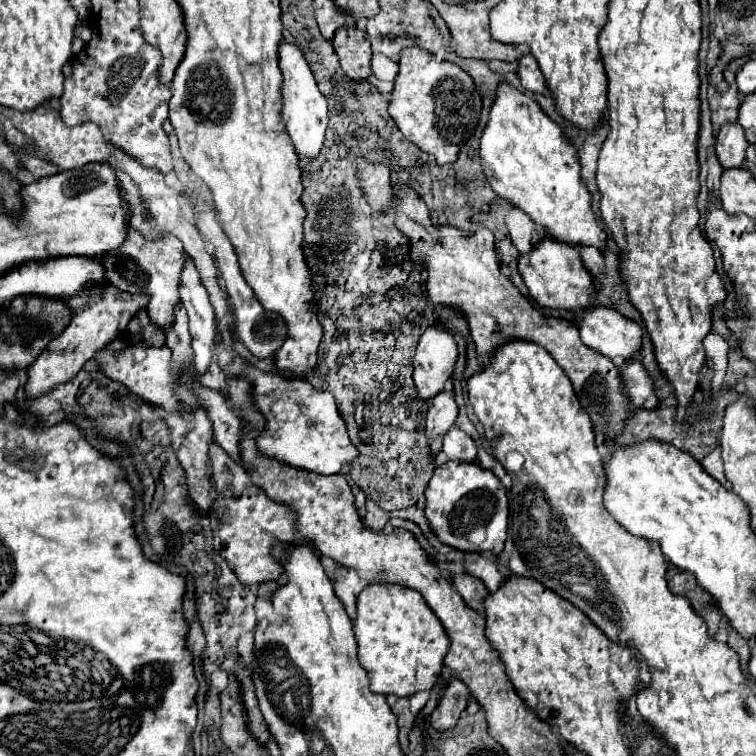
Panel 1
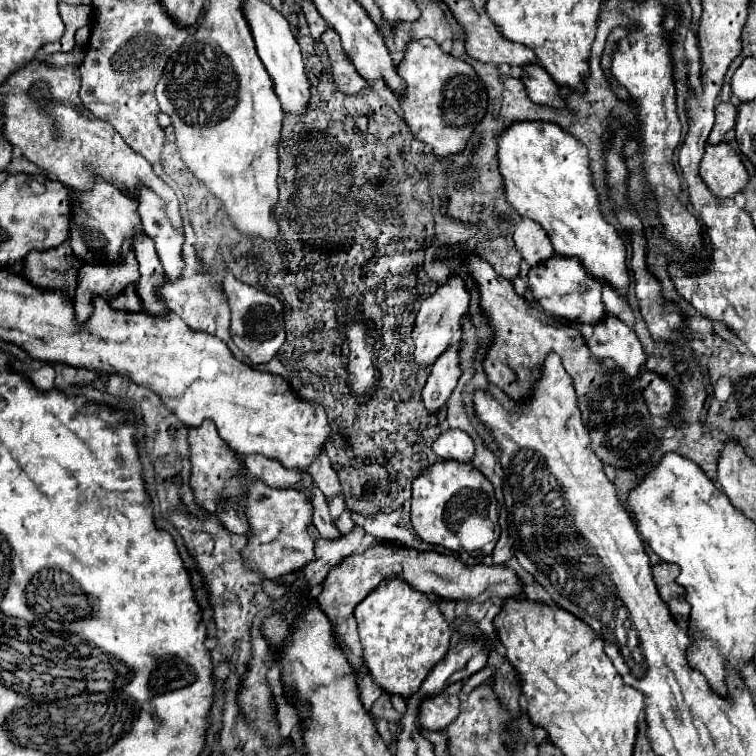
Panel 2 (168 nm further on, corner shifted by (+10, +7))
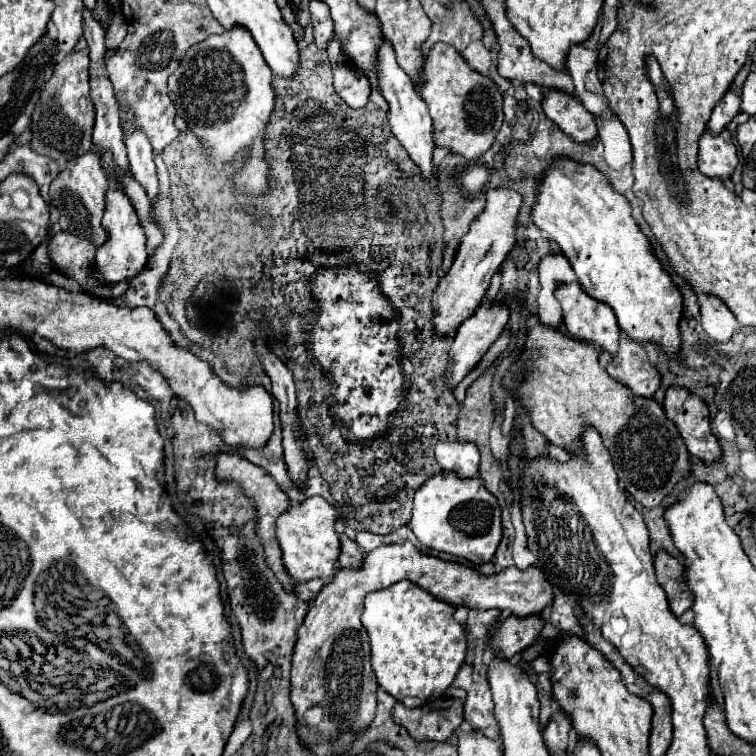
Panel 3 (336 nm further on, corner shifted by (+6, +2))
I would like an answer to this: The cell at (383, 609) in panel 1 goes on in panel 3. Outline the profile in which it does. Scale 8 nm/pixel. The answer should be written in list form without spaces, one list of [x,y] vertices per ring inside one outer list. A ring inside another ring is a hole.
[[[403,580],[365,598],[363,626],[371,640],[371,664],[379,686],[407,708],[421,708],[443,696],[467,654],[465,628],[453,618],[455,608]]]

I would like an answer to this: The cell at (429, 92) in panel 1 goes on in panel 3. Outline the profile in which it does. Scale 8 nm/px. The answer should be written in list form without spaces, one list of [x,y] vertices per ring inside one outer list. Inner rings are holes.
[[[441,42],[433,46],[421,76],[423,82],[419,86],[419,94],[427,102],[433,118],[435,144],[449,148],[467,160],[483,156],[495,142],[495,136],[503,124],[503,98],[495,82],[489,76],[469,68],[461,52]]]

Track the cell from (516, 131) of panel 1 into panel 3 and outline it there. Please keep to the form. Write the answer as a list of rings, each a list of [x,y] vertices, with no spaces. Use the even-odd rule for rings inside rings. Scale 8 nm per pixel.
[[[559,158],[543,178],[531,218],[539,230],[543,230],[553,242],[559,244],[561,252],[565,254],[565,258],[569,258],[573,270],[577,272],[581,288],[591,298],[605,302],[613,308],[617,322],[627,338],[639,344],[653,342],[661,346],[669,358],[677,358],[681,348],[679,320],[683,314],[683,296],[655,256],[651,242],[631,216],[631,206],[627,198],[611,188],[605,174],[595,170],[595,166],[591,164],[579,164],[569,158]]]

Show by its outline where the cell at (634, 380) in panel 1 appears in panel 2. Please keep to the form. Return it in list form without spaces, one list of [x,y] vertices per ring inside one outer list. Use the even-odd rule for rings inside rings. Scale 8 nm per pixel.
[[[641,369],[639,373],[639,389],[653,417],[667,417],[675,409],[675,393],[673,387],[659,377],[657,373]]]

